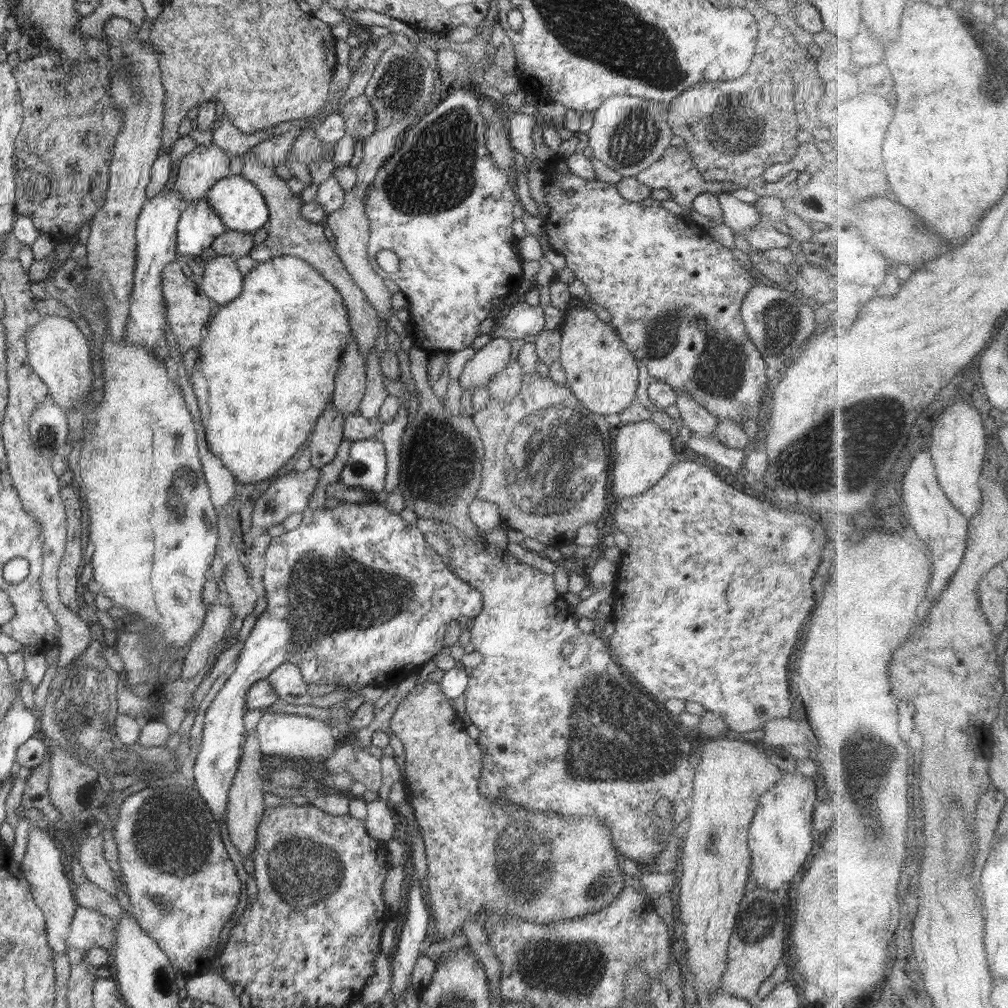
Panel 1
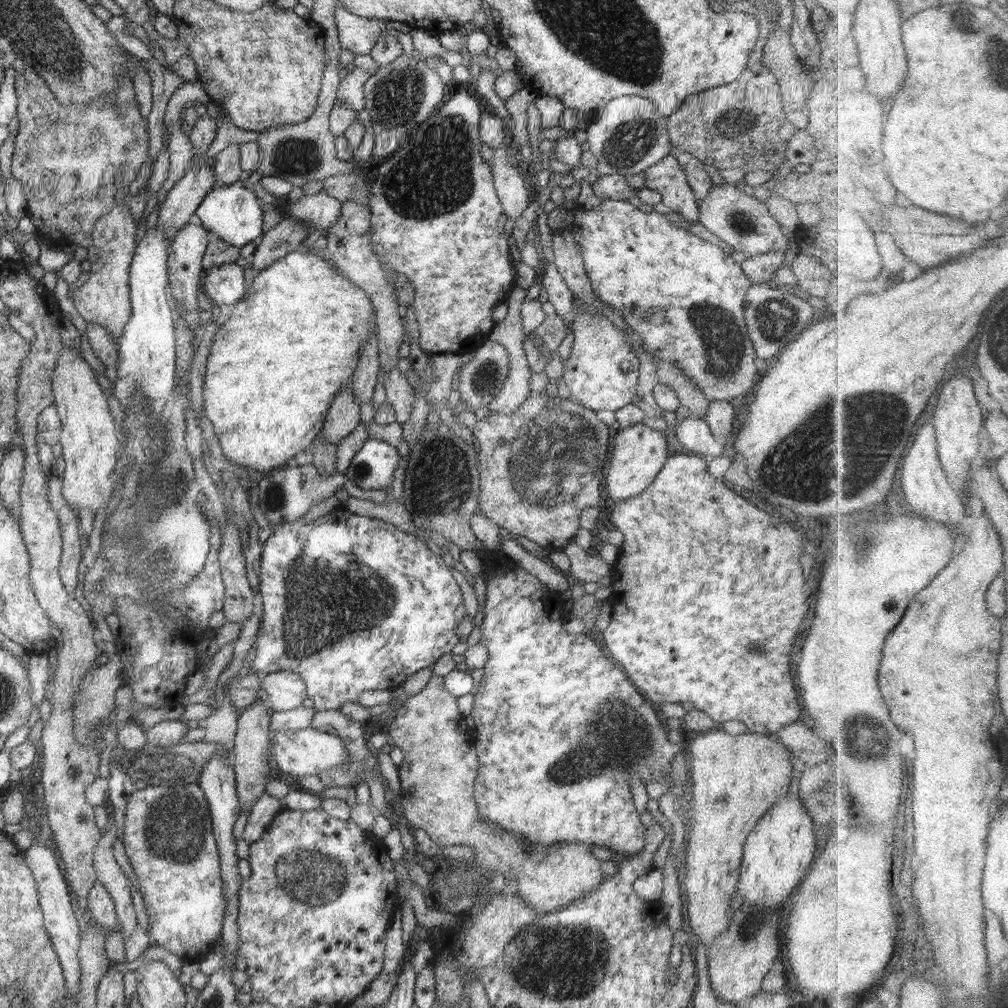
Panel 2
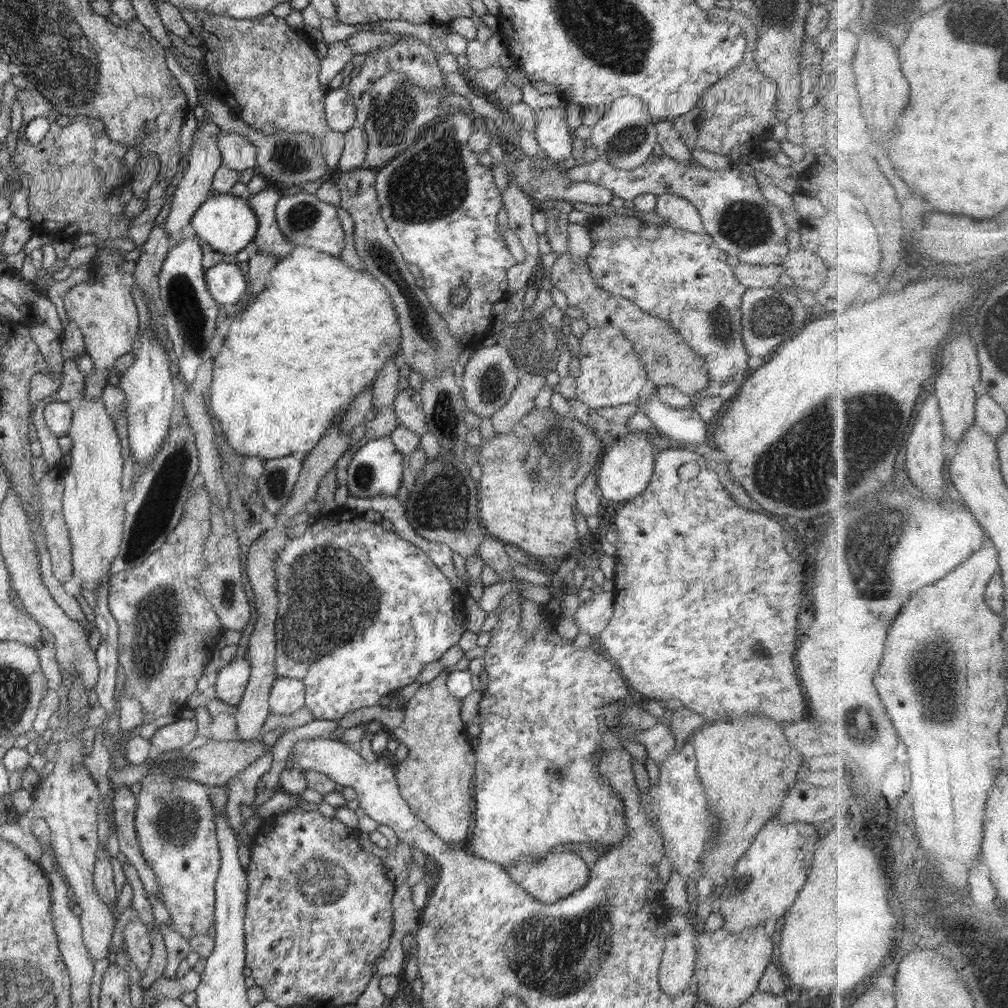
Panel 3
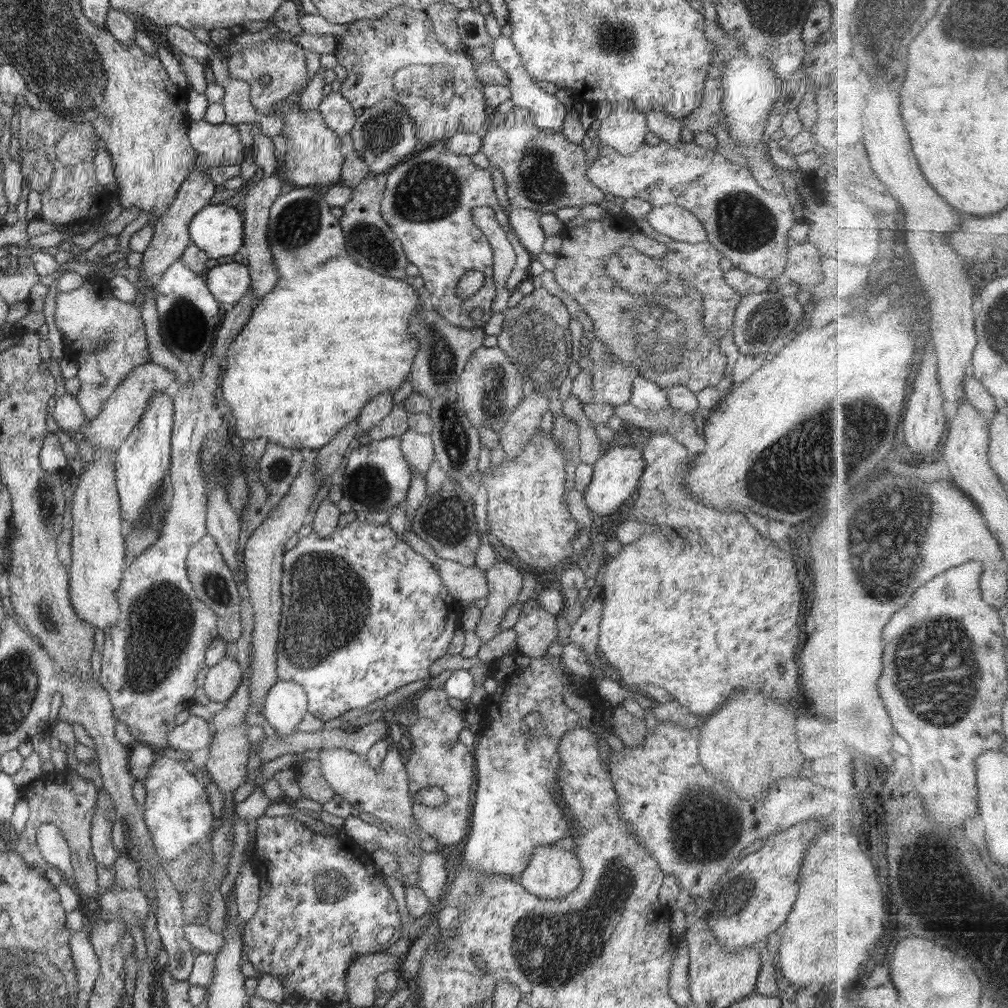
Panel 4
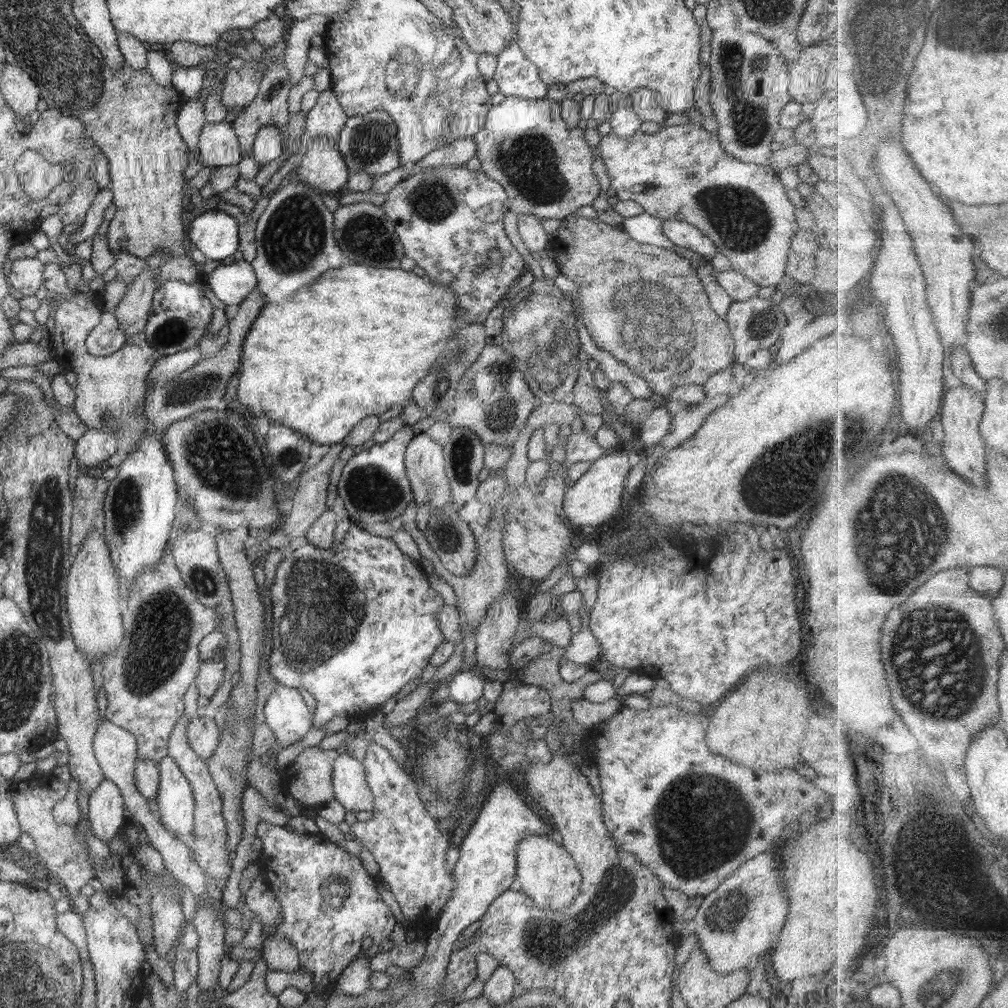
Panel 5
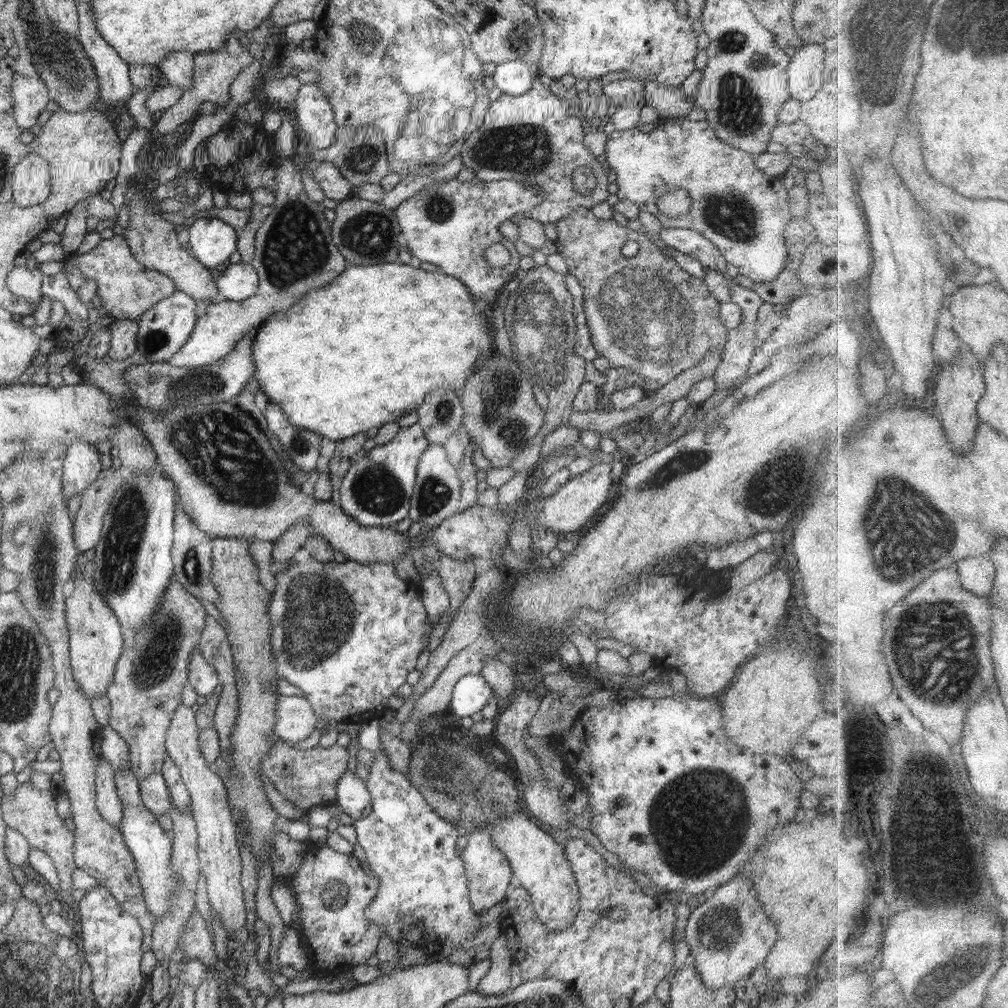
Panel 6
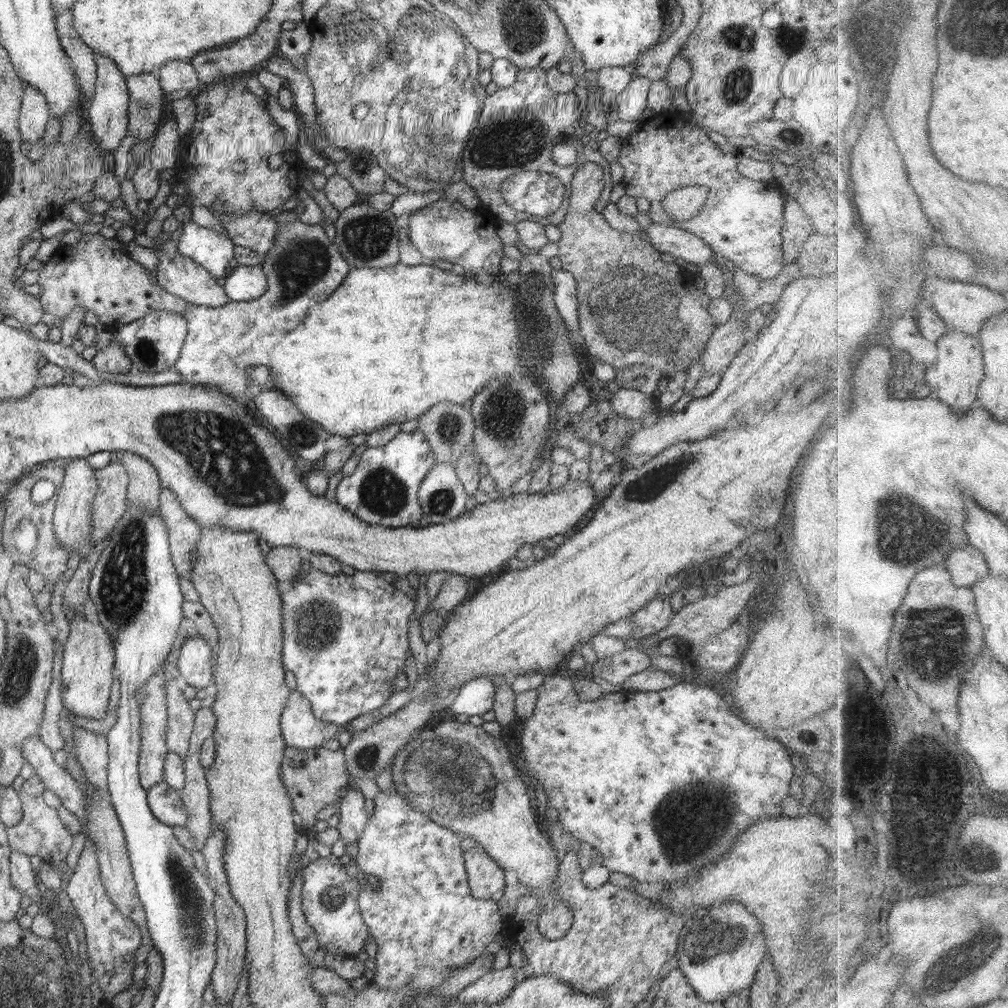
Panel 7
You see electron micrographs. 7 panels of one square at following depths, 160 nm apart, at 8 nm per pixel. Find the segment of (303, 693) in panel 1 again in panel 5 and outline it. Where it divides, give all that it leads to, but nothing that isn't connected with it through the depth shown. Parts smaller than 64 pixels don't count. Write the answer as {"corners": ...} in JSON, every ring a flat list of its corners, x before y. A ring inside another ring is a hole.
{"corners":[[276,685,275,691,267,698,264,707,266,724,274,732,278,745,271,750,274,754,268,763,276,764,277,749,302,741,311,728,310,708,296,688],[248,784,243,790,242,797,243,809,243,828,244,840,254,840,254,834,256,834,256,826,259,822,269,822,278,826,286,826,288,822,289,812,286,810,274,811,263,795,257,791,254,787]]}

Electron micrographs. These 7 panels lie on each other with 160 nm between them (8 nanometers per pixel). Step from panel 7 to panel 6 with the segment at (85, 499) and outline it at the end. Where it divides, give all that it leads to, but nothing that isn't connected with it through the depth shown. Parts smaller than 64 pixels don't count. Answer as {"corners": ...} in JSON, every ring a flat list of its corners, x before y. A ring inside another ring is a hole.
{"corners":[[72,441,64,459,62,492,66,503,75,494,82,494,100,474,102,466,96,446]]}

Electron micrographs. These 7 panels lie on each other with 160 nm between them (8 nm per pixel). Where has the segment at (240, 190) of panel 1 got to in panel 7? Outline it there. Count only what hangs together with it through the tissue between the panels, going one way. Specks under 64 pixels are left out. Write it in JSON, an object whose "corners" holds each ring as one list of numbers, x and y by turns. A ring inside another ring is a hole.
{"corners":[[193,221,182,223,177,251,196,264,201,264,215,279,226,276,234,249,235,244,230,237,224,237]]}

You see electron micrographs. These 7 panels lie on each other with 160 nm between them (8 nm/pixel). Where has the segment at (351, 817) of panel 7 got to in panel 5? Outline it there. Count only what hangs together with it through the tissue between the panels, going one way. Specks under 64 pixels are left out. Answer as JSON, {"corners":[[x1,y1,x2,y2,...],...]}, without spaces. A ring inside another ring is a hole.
{"corners":[[348,752,335,758,333,791,335,800,348,812,366,812,374,808,374,796,367,785,364,765]]}

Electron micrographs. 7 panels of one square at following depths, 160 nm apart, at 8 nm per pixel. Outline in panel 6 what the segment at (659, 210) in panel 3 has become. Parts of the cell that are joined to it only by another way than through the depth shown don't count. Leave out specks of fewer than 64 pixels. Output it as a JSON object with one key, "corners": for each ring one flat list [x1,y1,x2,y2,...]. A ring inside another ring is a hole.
{"corners":[[663,228,659,232,659,237,670,248,699,260,704,268,728,275,726,272,728,263,724,255,715,244,712,244,698,231,684,228]]}

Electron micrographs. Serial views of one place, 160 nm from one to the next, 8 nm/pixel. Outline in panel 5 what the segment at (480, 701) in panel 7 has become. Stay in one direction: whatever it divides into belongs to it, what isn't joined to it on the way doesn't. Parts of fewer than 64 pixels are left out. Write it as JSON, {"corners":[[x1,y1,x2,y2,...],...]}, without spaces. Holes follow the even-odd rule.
{"corners":[[464,670,448,678,452,700,459,705,472,704,482,698,487,681,477,670]]}

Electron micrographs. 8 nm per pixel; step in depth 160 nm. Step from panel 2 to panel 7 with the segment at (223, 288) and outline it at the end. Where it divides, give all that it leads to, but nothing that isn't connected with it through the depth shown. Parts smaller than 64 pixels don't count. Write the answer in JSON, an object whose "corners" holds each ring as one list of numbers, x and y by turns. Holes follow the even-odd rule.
{"corners":[[260,264,256,266,238,265,232,270,230,276,224,277,223,287,231,301,240,302,260,298,268,290,268,283,265,272]]}

